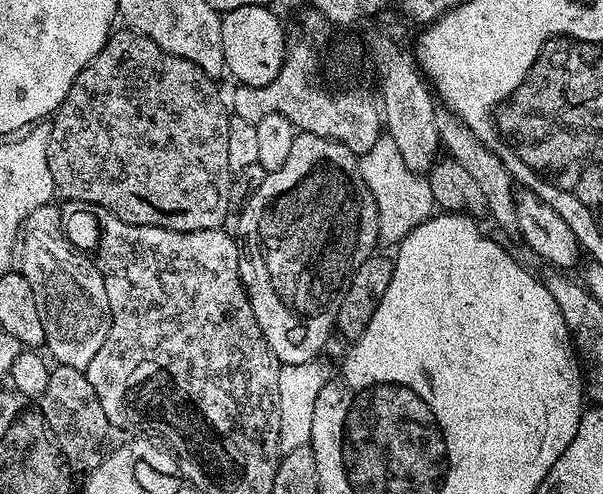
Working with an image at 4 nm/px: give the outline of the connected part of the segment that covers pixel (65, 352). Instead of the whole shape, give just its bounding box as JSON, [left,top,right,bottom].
[19,203,113,371]

